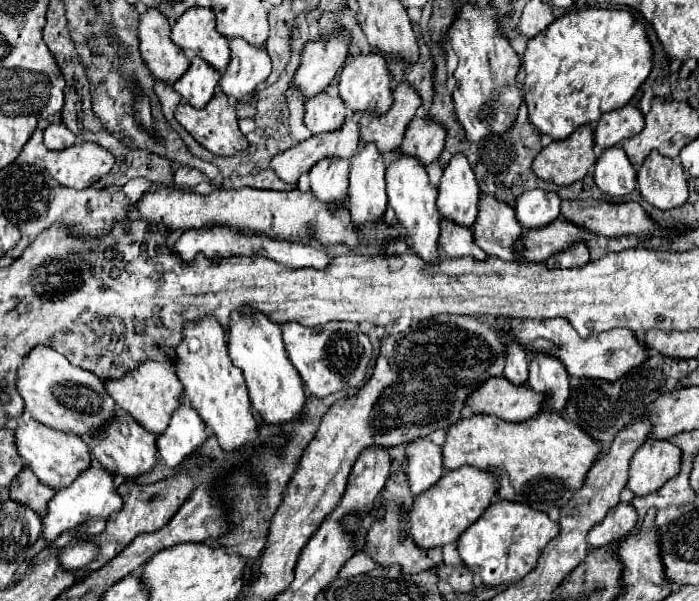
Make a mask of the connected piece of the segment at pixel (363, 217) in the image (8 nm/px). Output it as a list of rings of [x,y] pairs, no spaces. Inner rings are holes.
[[[361,146],[349,170],[349,214],[353,226],[377,222],[387,208],[385,164],[375,146]]]

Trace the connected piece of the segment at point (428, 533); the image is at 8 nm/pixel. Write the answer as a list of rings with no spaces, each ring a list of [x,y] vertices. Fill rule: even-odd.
[[[461,466],[455,472],[447,472],[435,486],[431,486],[431,490],[423,492],[411,508],[411,536],[413,536],[415,544],[421,548],[435,548],[435,546],[445,546],[445,544],[457,542],[459,536],[491,506],[491,502],[497,494],[497,488],[499,488],[499,478],[489,470]]]

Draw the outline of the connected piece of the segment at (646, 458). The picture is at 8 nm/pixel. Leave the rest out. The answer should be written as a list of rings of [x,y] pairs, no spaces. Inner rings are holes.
[[[649,438],[631,458],[627,486],[635,496],[647,496],[659,490],[681,470],[681,450],[669,440]]]

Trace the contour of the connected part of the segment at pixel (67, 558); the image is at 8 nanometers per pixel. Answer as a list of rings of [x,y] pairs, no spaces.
[[[79,540],[63,550],[59,562],[65,566],[65,570],[77,570],[83,568],[91,558],[95,558],[95,546],[89,540]]]

